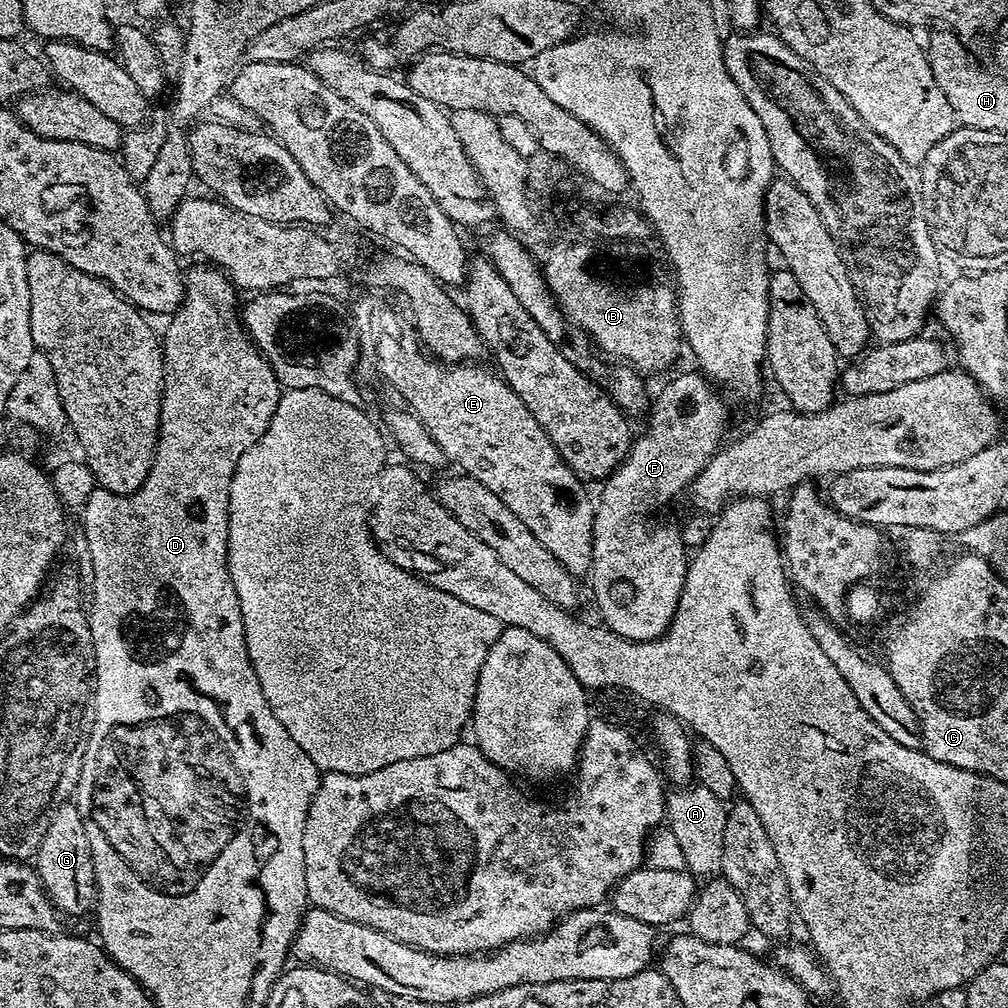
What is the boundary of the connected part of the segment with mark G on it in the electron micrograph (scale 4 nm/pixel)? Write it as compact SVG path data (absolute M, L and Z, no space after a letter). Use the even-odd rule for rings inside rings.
M65 802L48 817L48 829L42 838L42 846L34 857L34 871L40 879L40 887L57 913L80 916L91 909L96 895L96 879L92 869L90 846L82 830L82 818L75 803Z

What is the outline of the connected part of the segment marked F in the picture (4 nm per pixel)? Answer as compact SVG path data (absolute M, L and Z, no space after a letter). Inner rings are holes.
M691 371L674 377L657 396L655 393L646 416L648 425L644 433L641 436L639 433L633 439L627 458L603 481L600 501L597 499L594 504L590 569L592 596L596 599L603 627L627 640L657 640L668 631L680 595L684 593L690 559L689 549L684 547L684 536L679 527L647 524L644 519L654 515L659 508L666 507L675 498L676 492L683 488L685 491L720 451L725 439L724 423L728 420L728 408L720 401L721 393L699 371Z

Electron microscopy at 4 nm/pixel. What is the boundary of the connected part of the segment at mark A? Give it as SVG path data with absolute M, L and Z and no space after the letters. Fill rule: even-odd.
M697 784L673 792L676 793L671 793L665 801L665 819L668 830L674 834L680 846L687 871L700 878L717 875L722 864L723 831L727 812L725 803L715 798L710 790Z

